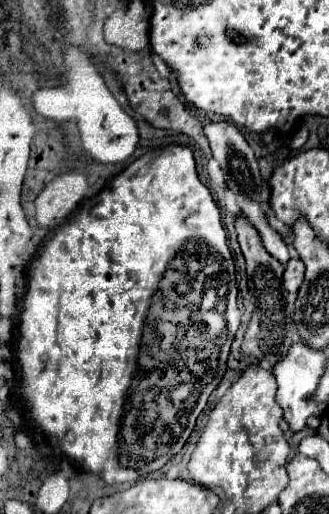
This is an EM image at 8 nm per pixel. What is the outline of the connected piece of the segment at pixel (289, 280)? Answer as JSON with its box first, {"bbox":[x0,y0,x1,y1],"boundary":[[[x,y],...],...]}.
{"bbox":[283,259,305,293],"boundary":[[[291,259],[285,267],[285,273],[283,273],[283,285],[289,293],[297,293],[301,283],[303,283],[303,277],[305,275],[305,267],[301,263],[301,259]]]}

